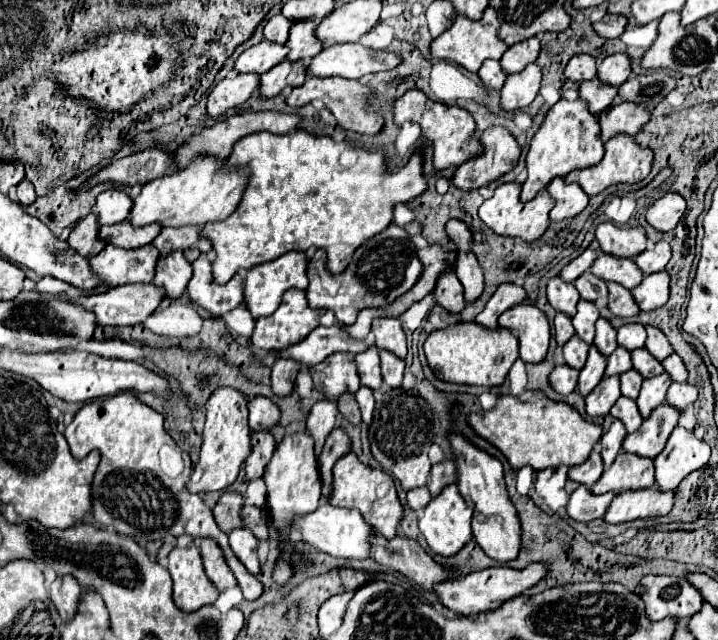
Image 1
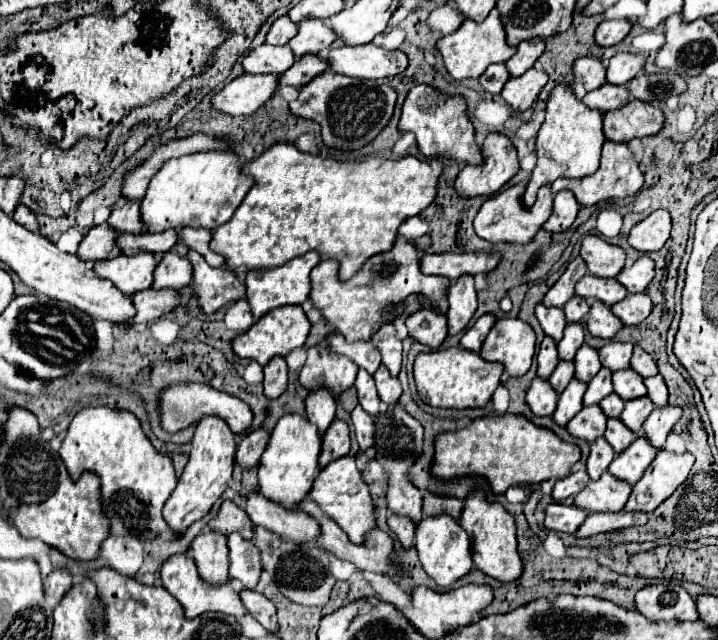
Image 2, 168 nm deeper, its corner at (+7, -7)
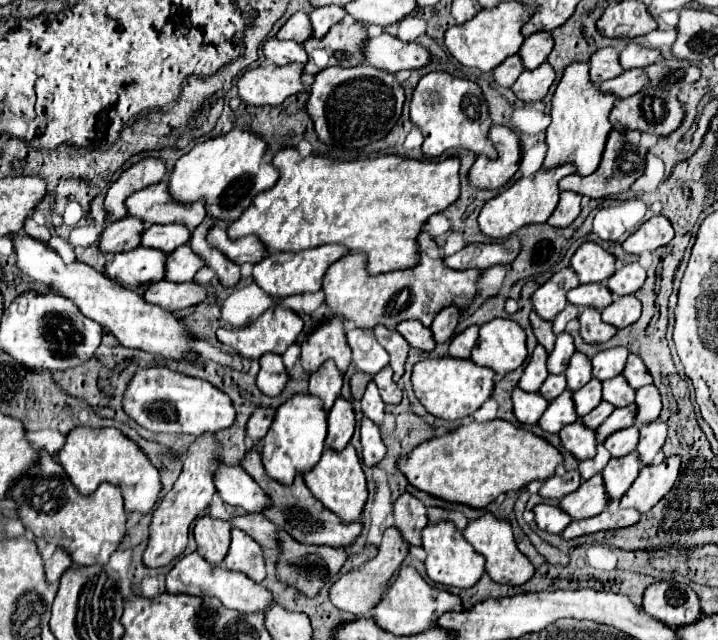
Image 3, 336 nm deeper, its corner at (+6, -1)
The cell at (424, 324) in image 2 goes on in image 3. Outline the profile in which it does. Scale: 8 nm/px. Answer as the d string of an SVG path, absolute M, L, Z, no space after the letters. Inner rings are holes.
M409 320L409 322L403 322L403 324L397 324L395 328L411 348L417 348L417 350L423 350L423 352L431 352L435 348L435 340L431 336L431 330L429 328L423 328L423 324L419 324L417 320Z

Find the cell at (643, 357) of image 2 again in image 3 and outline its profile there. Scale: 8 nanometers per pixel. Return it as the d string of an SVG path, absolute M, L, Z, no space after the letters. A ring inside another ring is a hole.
M629 354L627 364L623 368L623 378L627 380L627 384L633 390L639 390L639 388L651 384L651 374L647 372L647 368L643 368L643 360L639 360L635 354Z

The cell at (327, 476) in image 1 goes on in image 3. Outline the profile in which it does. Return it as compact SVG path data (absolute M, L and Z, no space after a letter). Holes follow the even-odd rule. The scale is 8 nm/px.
M337 398L333 408L329 410L329 432L327 432L327 448L343 450L355 430L355 412L349 400Z

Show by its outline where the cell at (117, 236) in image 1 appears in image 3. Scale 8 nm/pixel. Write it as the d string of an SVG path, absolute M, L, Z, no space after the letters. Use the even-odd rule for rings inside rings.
M183 222L153 224L143 232L141 244L147 248L155 248L165 254L171 254L175 248L187 244L189 238L191 238L191 234Z

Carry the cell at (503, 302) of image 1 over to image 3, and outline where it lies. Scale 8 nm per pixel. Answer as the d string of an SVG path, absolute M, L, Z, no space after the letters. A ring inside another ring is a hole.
M469 326L461 334L457 334L449 344L449 356L451 358L469 358L471 348L475 346L477 332L479 332L479 326Z

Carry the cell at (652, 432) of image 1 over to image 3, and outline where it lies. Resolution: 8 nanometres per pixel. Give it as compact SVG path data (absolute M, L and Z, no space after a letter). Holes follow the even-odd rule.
M635 452L631 456L623 456L619 460L611 458L607 468L601 472L603 482L605 482L605 492L607 500L619 500L635 482L635 476L639 474L639 458Z

